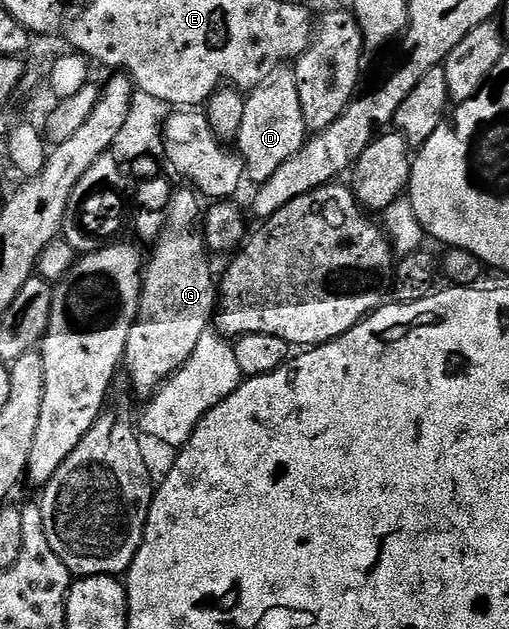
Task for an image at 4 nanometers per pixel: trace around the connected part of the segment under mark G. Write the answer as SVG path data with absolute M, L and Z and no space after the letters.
M177 189L170 195L170 201L165 209L165 225L159 236L153 242L155 251L151 259L146 259L145 269L141 274L141 289L139 291L139 316L131 325L129 344L125 355L125 374L131 377L131 386L139 394L150 396L175 374L189 360L193 348L197 348L197 340L209 328L213 315L217 310L217 282L211 279L211 266L207 263L208 247L204 235L197 229L190 230L195 217L199 214L201 198L194 189Z

